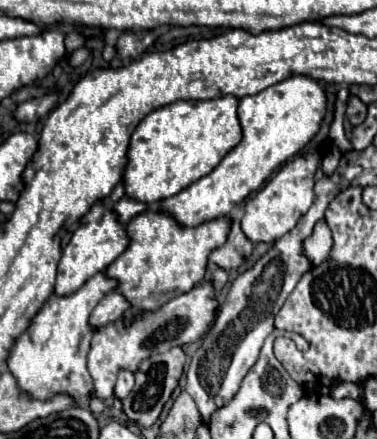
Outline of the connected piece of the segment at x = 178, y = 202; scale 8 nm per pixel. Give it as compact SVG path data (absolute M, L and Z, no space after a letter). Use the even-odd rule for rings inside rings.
M292 76L254 96L244 96L238 106L238 118L244 132L242 142L232 148L208 176L196 180L180 194L166 198L162 210L170 212L182 226L198 226L206 220L226 216L316 136L324 116L326 92L308 76Z

